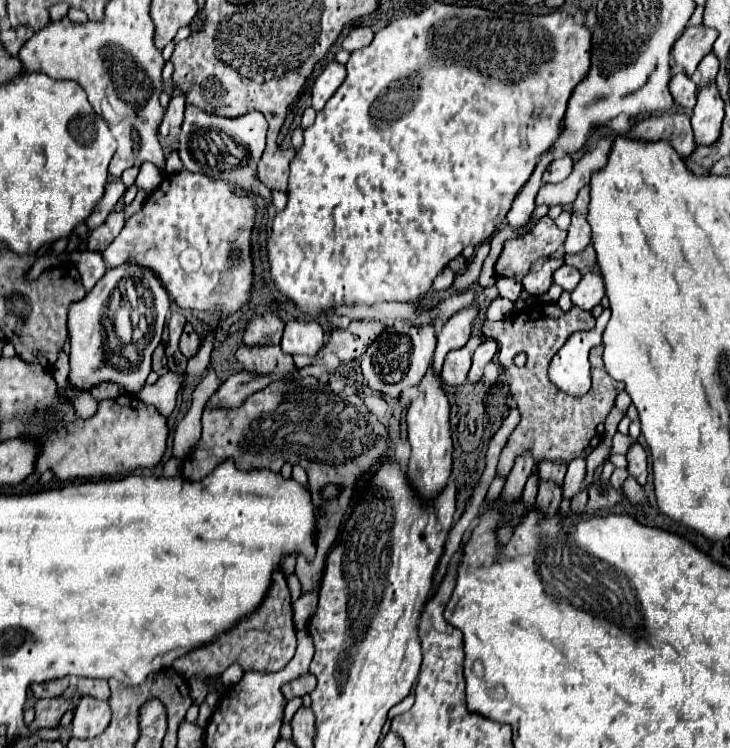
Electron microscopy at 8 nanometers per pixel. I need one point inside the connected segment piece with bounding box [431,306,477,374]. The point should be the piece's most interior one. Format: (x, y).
(455, 333)

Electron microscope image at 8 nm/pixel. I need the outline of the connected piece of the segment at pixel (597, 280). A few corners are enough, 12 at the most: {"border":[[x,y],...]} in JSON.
{"border":[[583,274],[571,292],[575,306],[591,310],[605,294],[601,276]]}

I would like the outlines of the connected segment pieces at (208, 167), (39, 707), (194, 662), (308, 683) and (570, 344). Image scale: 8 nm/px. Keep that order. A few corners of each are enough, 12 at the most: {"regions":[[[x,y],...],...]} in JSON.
{"regions":[[[189,104],[179,156],[189,172],[239,184],[257,178],[267,120],[221,118]],[[63,698],[39,700],[35,704],[33,728],[55,728],[63,712],[75,704]],[[285,576],[261,608],[175,660],[185,678],[277,672],[295,654]],[[313,674],[299,676],[283,686],[283,696],[295,696],[311,694],[317,684]],[[611,310],[593,330],[573,332],[549,362],[549,380],[571,396],[591,388],[589,352]]]}

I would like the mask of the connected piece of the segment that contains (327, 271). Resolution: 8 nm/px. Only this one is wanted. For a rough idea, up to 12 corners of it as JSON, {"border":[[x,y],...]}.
{"border":[[433,2],[303,130],[269,276],[411,302],[489,240],[591,66]]}

